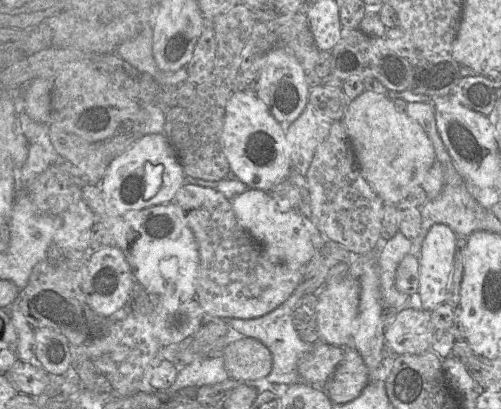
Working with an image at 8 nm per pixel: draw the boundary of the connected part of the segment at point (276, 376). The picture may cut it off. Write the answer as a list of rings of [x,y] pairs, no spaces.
[[[298,285],[285,302],[268,314],[253,319],[219,318],[204,314],[202,325],[207,322],[226,322],[236,333],[259,340],[268,348],[273,360],[272,370],[266,377],[267,381],[272,384],[291,385],[299,382],[298,364],[313,345],[304,342],[293,326],[294,309],[302,297]]]

